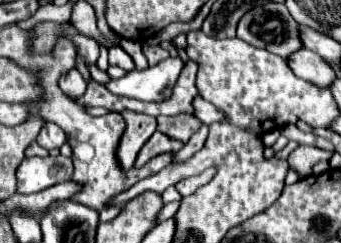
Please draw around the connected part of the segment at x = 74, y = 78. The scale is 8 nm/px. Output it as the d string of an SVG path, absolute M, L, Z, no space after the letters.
M71 69L69 73L61 75L61 79L59 79L59 89L61 89L67 97L71 97L73 101L79 99L79 97L83 97L85 87L87 87L87 85L85 85L85 79L81 77L81 73L79 73L77 69Z

